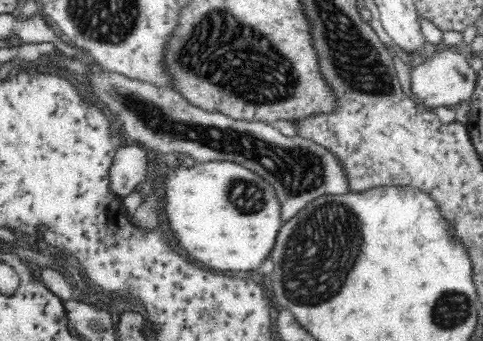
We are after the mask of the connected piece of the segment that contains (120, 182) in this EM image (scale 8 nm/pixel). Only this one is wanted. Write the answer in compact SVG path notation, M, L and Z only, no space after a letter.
M129 141L124 148L120 148L114 162L116 169L111 176L111 190L115 194L122 197L130 194L146 178L148 152L150 150L135 141Z

